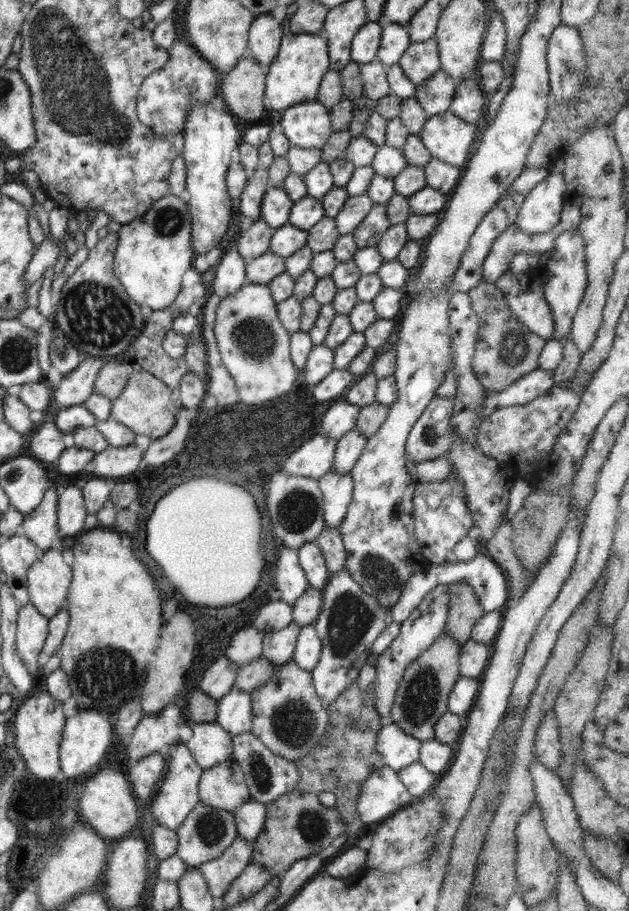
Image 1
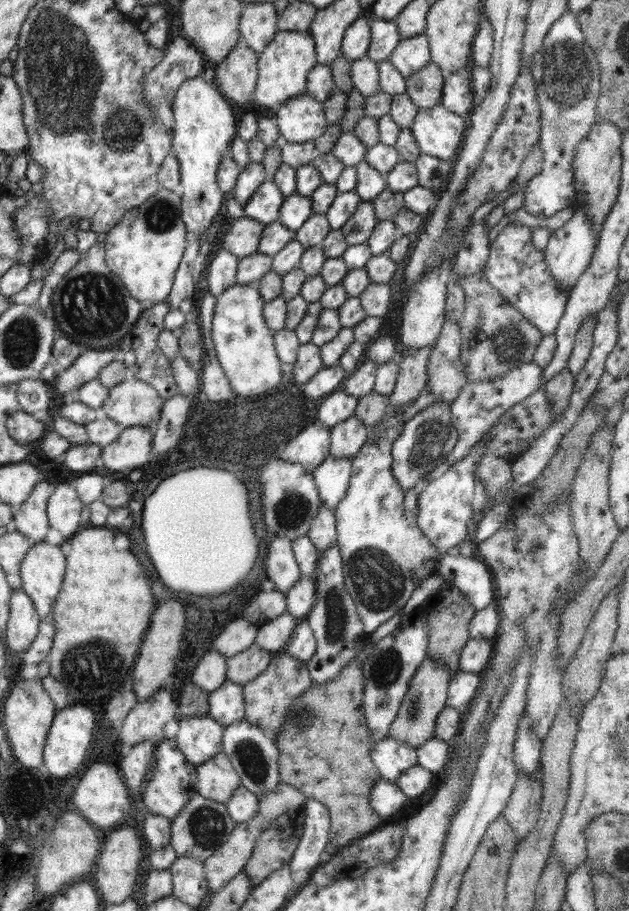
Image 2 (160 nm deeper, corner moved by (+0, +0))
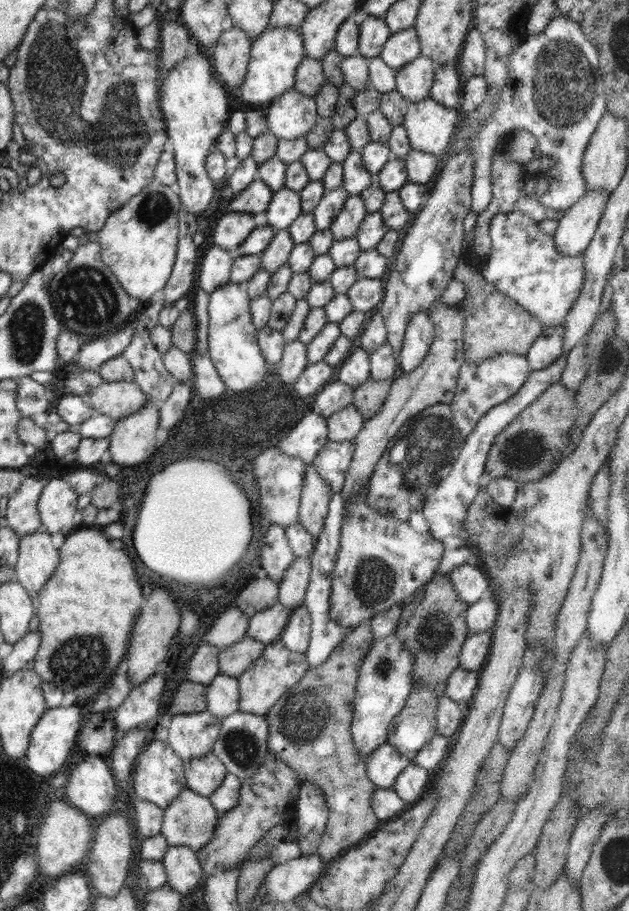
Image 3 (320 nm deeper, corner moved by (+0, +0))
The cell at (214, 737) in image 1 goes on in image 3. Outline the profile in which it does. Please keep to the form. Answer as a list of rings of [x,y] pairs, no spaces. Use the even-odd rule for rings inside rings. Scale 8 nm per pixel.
[[[207,711],[176,714],[164,738],[184,762],[211,753],[220,728],[221,720]]]

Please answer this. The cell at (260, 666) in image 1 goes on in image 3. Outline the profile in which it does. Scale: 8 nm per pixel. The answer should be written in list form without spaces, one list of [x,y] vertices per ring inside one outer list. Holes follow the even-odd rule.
[[[244,635],[238,642],[219,649],[220,674],[240,676],[261,654],[264,643]]]

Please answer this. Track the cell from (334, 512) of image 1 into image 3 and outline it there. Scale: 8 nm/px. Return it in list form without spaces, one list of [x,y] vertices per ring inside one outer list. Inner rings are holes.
[[[328,440],[311,462],[316,472],[322,477],[322,480],[326,481],[326,484],[329,484],[334,493],[341,492],[344,488],[347,470],[354,451],[354,441]]]

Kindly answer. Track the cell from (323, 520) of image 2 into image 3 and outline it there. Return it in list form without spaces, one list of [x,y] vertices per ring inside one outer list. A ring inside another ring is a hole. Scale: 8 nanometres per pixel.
[[[307,465],[300,495],[299,523],[315,538],[325,527],[332,493],[333,490],[322,480],[314,465]]]

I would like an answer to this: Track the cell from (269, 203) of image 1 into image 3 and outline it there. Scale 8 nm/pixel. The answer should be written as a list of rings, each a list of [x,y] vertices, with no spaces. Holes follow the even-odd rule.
[[[256,177],[240,194],[233,197],[230,210],[244,212],[252,216],[266,213],[273,192],[274,190],[271,190],[263,180]]]

